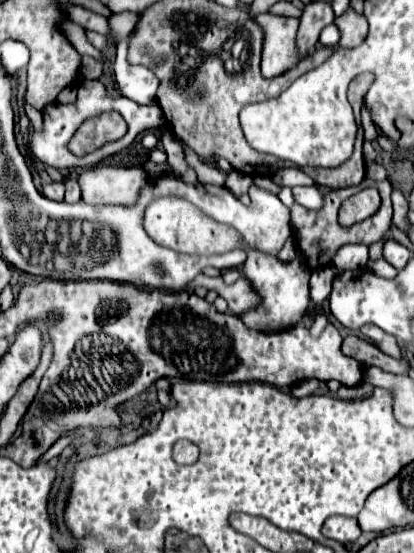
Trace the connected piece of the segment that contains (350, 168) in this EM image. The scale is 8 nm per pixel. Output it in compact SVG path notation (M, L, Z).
M363 131L357 135L357 149L353 155L341 163L335 169L311 169L315 173L309 173L319 187L329 187L329 189L343 189L349 185L359 185L365 177L365 161L363 161Z

